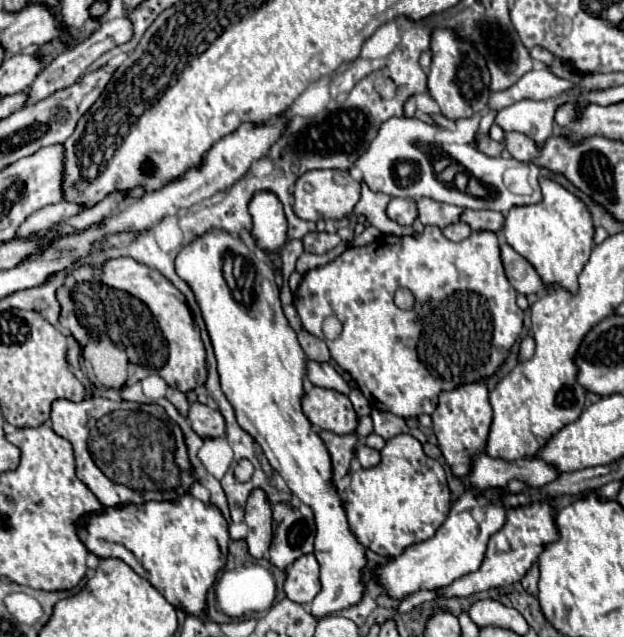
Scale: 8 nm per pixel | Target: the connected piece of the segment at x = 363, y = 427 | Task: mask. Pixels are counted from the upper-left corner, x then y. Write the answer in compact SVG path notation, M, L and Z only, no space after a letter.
M362 416L362 418L360 418L360 422L358 422L358 428L356 428L356 434L364 440L364 438L368 438L372 432L374 432L372 418L370 418L370 416Z

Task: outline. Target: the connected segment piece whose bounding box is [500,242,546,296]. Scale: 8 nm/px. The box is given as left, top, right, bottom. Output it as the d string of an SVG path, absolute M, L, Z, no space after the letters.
M506 242L500 244L500 254L502 254L502 264L508 276L508 282L514 286L516 292L528 296L528 294L546 294L544 284L540 282L536 270L528 260L524 260L516 250L512 250Z

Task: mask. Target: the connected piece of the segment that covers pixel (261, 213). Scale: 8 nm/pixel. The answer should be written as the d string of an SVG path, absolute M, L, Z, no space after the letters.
M260 192L250 202L256 244L266 252L282 250L286 242L286 218L280 200L270 192Z

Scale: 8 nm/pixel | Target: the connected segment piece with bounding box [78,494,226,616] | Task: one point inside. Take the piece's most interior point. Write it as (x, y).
(176, 543)

